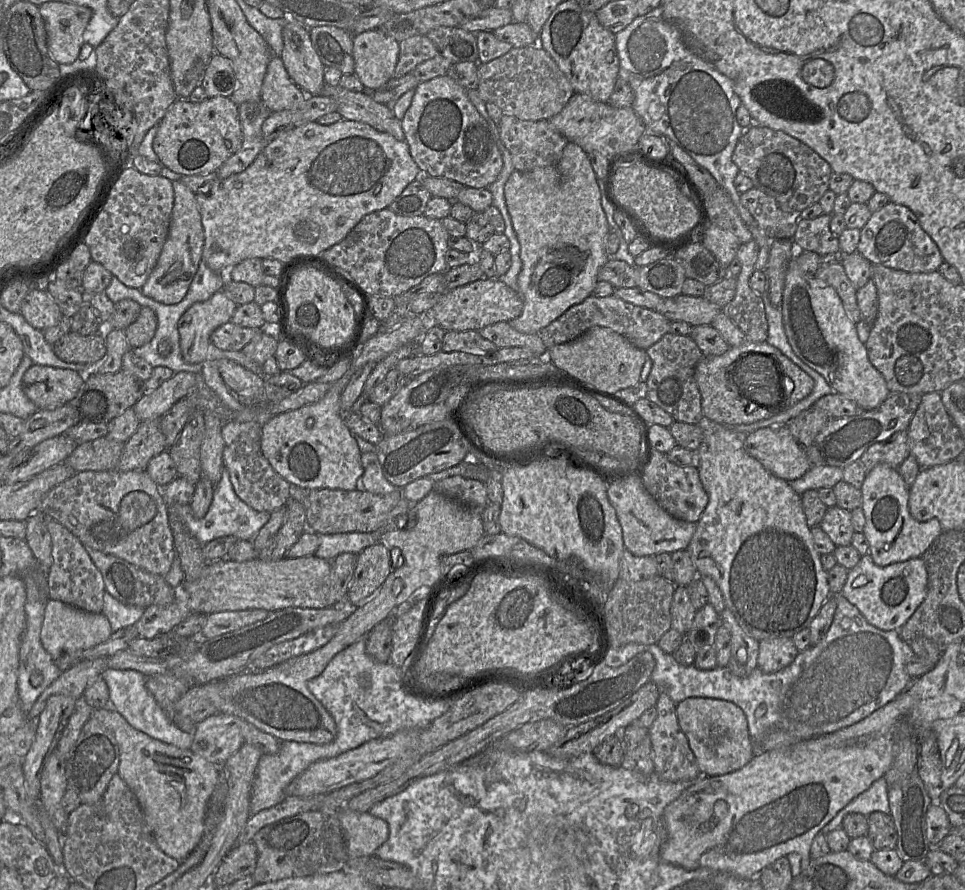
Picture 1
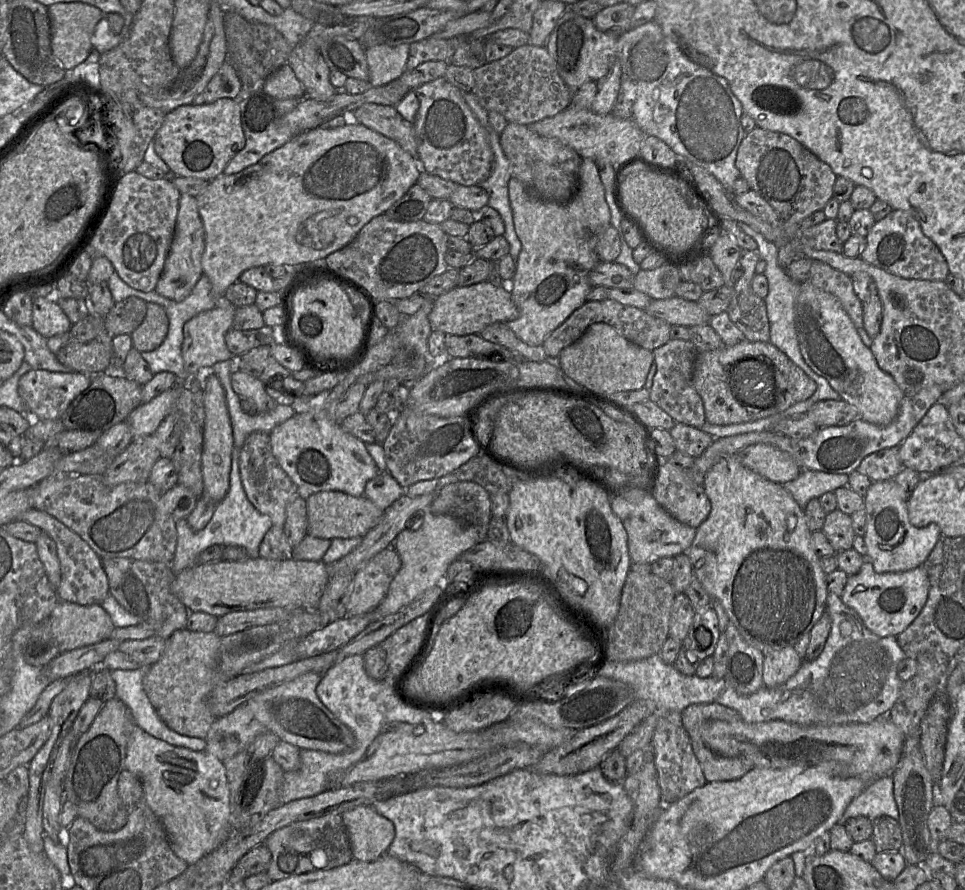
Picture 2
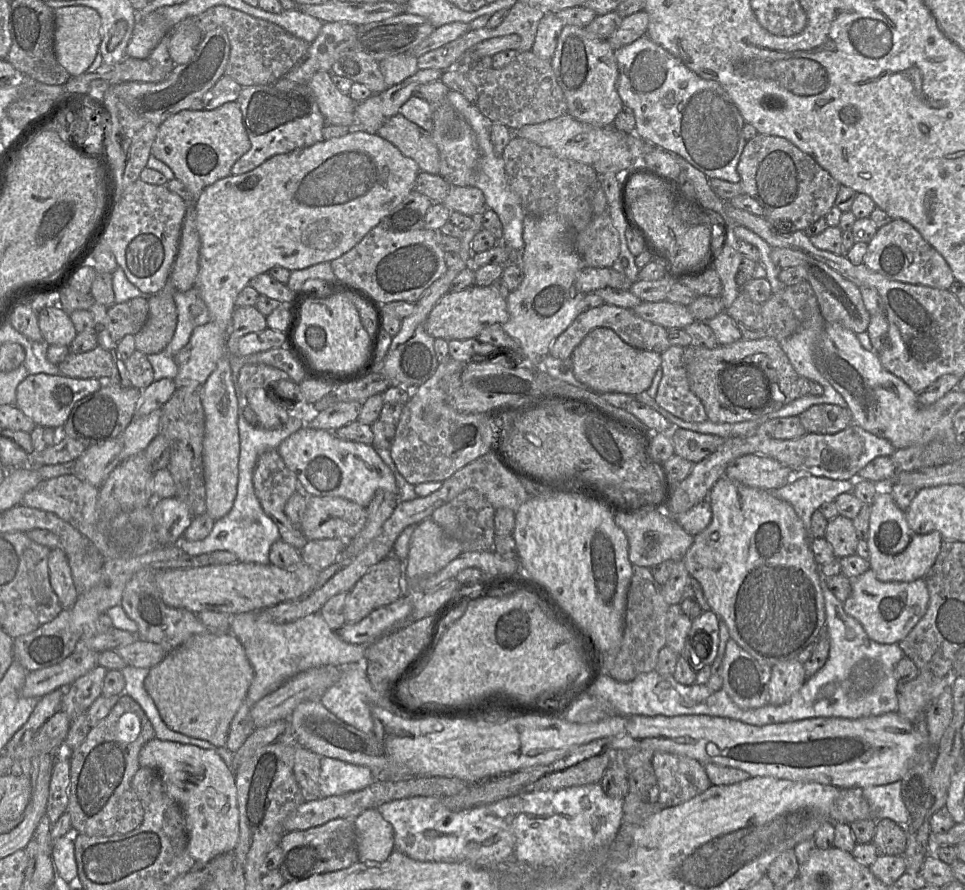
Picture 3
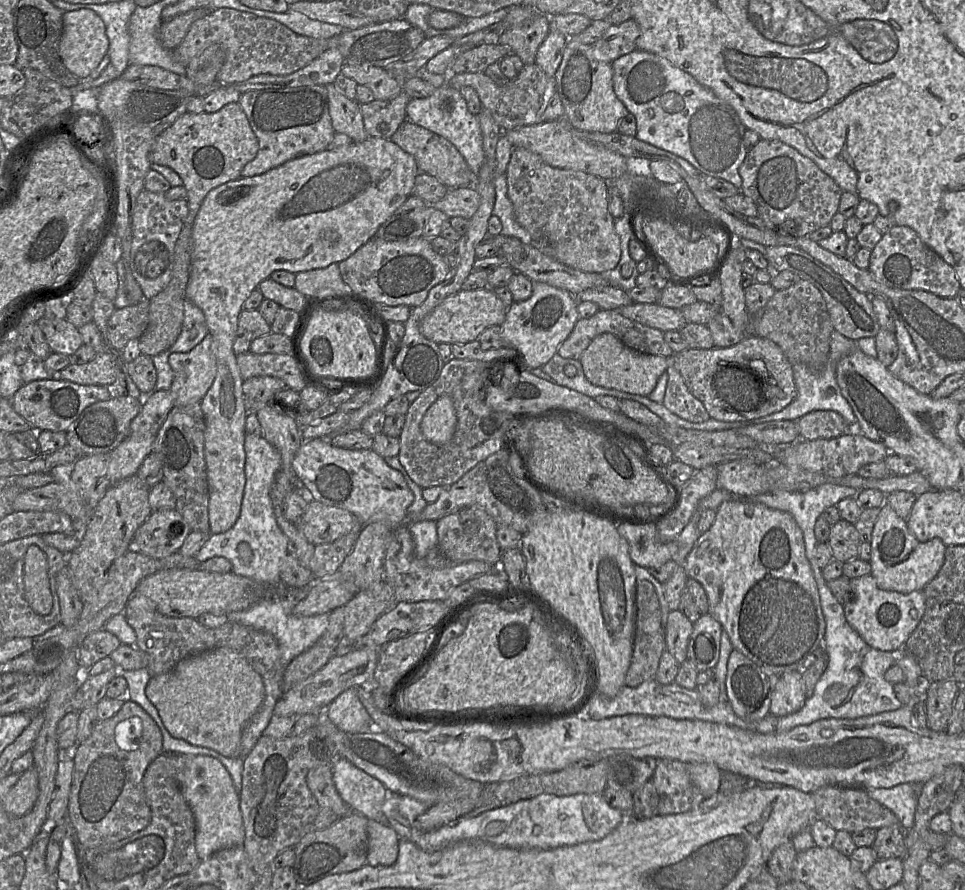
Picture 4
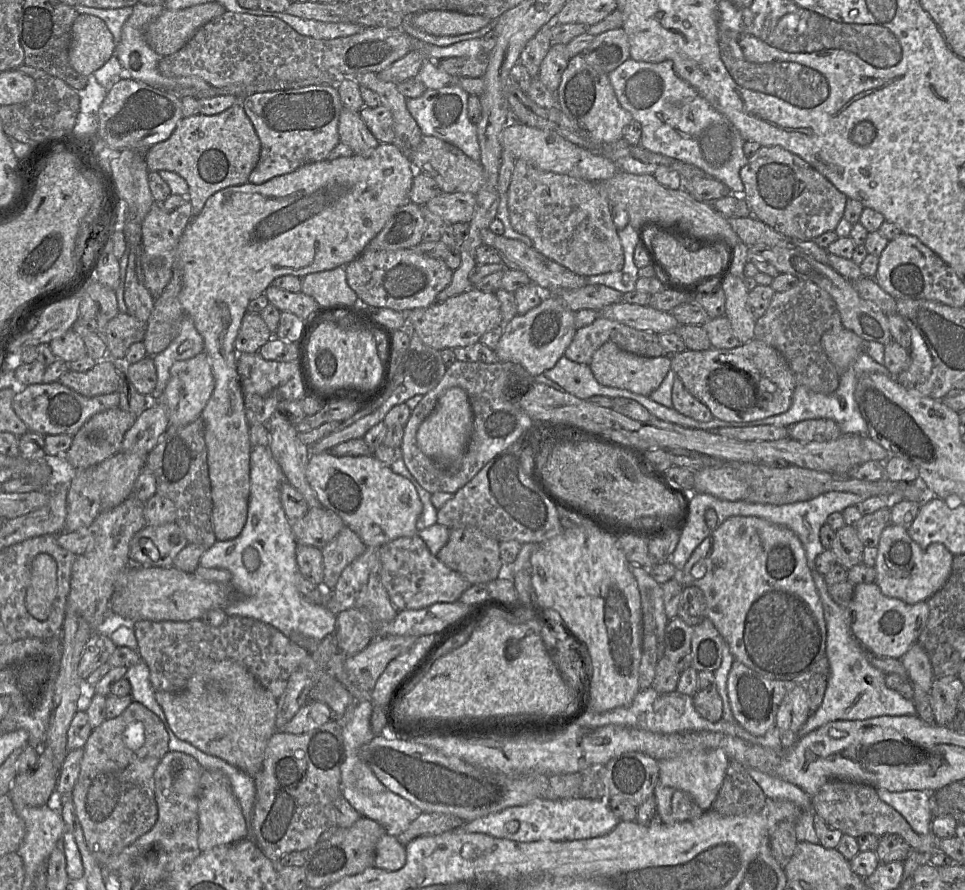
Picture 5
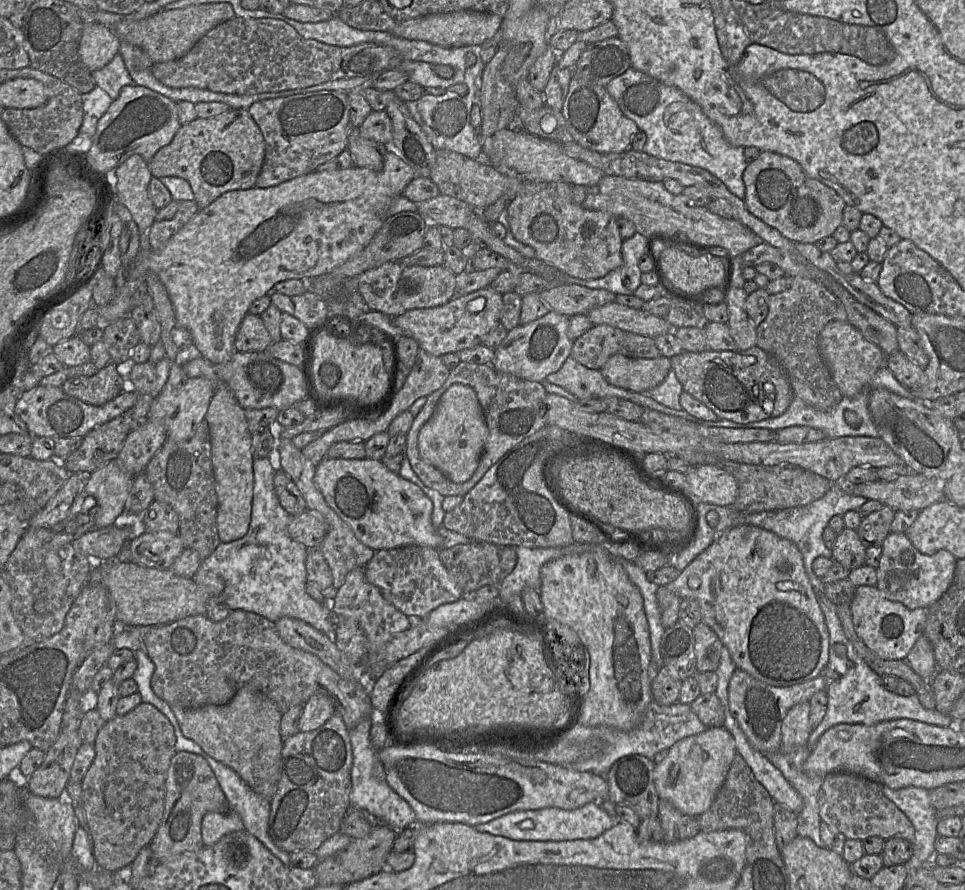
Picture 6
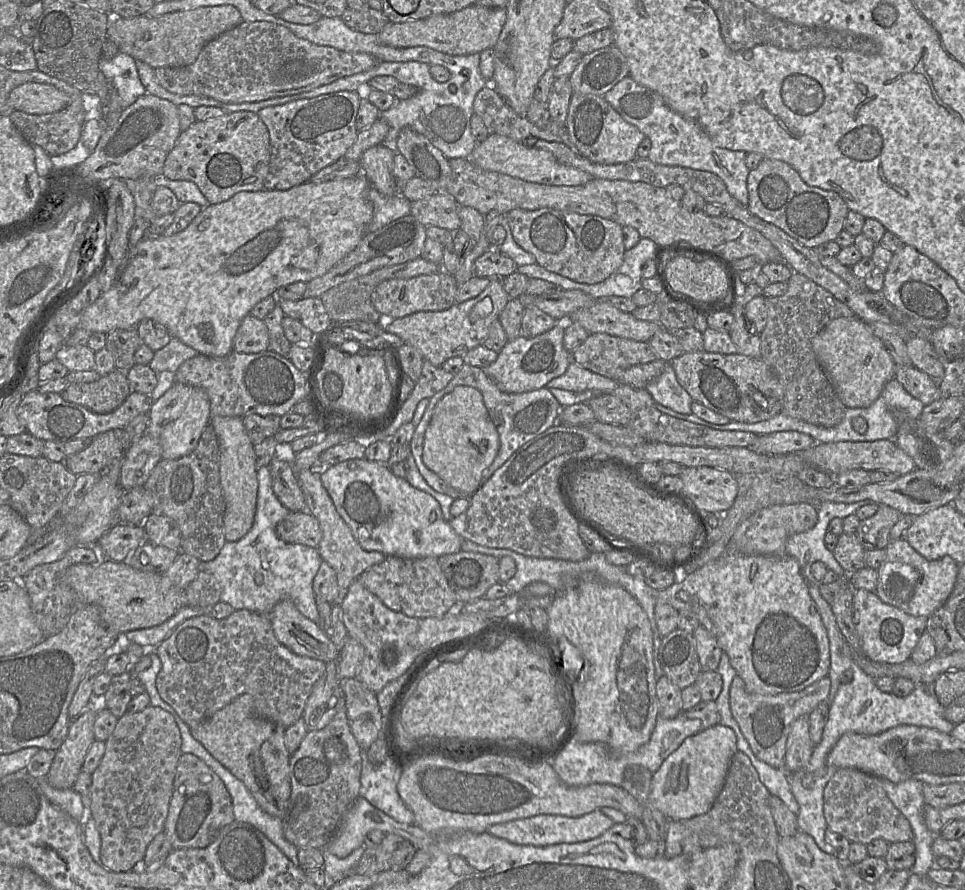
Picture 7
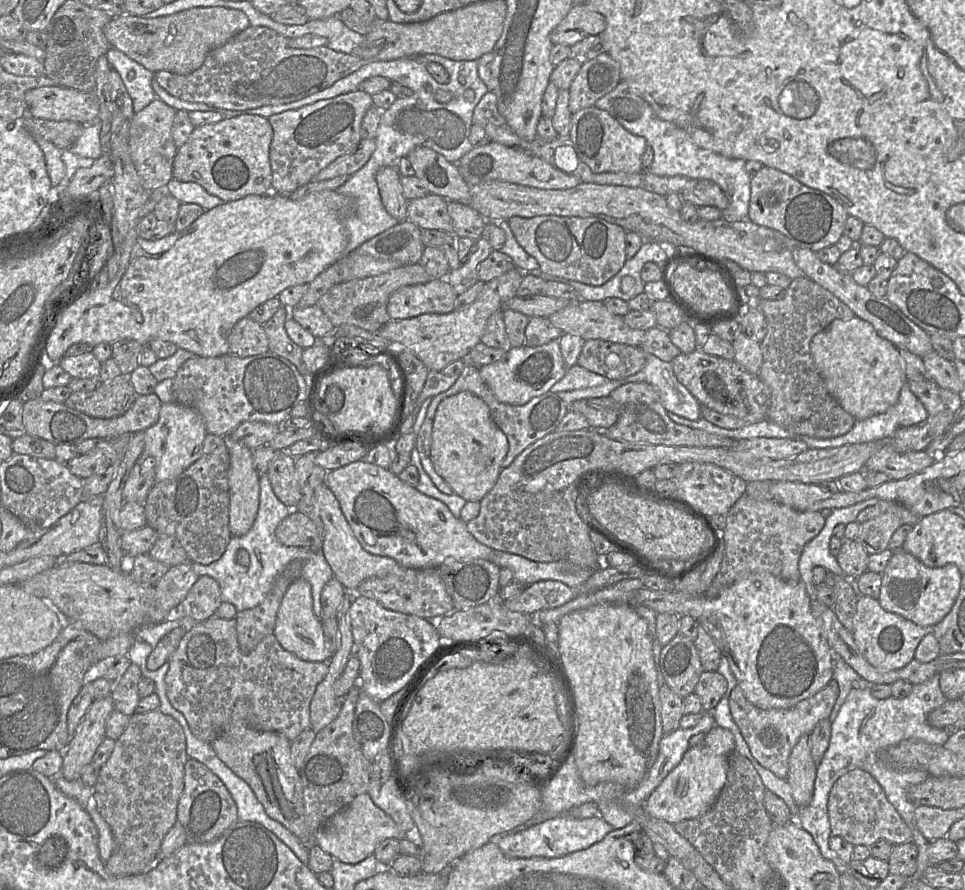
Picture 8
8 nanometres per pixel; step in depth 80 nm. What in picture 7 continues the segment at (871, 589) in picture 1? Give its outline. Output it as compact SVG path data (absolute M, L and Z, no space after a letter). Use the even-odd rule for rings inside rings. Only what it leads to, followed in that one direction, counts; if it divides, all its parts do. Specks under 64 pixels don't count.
M854 590L853 624L862 653L871 661L899 664L909 659L914 647L926 631L927 617L912 616L884 603L874 591Z

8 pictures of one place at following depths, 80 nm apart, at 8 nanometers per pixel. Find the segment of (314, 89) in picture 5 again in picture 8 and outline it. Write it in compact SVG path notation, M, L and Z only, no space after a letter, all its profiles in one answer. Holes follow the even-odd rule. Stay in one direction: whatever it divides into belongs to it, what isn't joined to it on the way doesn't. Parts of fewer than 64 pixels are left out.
M357 89L268 117L273 128L269 149L271 191L289 196L335 159L353 150L362 139L363 117L372 106L372 96Z

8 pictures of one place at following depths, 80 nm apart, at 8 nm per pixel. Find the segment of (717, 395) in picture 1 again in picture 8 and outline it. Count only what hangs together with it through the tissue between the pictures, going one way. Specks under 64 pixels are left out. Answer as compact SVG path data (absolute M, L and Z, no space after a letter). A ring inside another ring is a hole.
M698 348L689 354L679 354L671 363L677 380L689 390L701 406L737 417L747 424L767 419L770 391L758 374L748 373L734 360L709 355Z

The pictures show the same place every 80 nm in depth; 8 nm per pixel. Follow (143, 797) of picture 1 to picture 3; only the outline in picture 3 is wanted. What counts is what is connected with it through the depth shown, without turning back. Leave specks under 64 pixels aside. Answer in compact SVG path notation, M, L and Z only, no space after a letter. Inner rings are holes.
M155 738L142 747L138 760L140 768L159 772L166 793L180 805L188 834L188 852L197 865L236 848L239 840L236 778L215 751Z

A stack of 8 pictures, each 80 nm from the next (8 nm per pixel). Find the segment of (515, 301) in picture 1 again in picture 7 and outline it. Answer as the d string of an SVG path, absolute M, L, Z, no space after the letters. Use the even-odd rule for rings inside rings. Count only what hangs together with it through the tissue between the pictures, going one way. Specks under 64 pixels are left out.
M492 279L489 286L478 296L442 311L421 311L396 318L383 328L397 335L405 343L417 349L432 365L441 367L452 357L462 357L471 349L482 345L491 324L499 319L510 297L502 285L502 279Z

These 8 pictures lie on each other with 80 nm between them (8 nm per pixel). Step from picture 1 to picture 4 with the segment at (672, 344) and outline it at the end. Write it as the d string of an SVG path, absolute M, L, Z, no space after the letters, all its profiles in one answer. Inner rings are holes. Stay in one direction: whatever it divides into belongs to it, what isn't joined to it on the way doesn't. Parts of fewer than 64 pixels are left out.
M673 355L666 358L668 382L662 404L669 411L689 422L707 421L710 418L708 412L702 402L689 392L681 374L673 365Z

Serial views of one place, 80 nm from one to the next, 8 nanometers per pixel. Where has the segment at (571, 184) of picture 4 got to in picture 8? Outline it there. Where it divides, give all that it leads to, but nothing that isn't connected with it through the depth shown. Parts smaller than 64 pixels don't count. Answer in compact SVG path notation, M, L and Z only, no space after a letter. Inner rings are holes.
M540 215L530 218L514 216L508 220L508 224L519 245L537 260L539 269L549 275L600 286L619 273L628 259L626 230L602 218L558 215Z

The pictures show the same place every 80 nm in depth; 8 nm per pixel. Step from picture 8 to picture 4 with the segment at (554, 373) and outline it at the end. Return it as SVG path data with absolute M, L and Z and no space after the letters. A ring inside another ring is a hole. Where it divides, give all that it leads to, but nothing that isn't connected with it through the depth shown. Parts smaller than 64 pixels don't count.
M532 281L532 287L532 294L527 300L514 302L507 309L505 320L502 323L502 339L507 344L505 347L513 347L517 350L519 361L523 358L528 367L540 368L553 357L580 318L577 311L578 303L568 291L537 281Z

